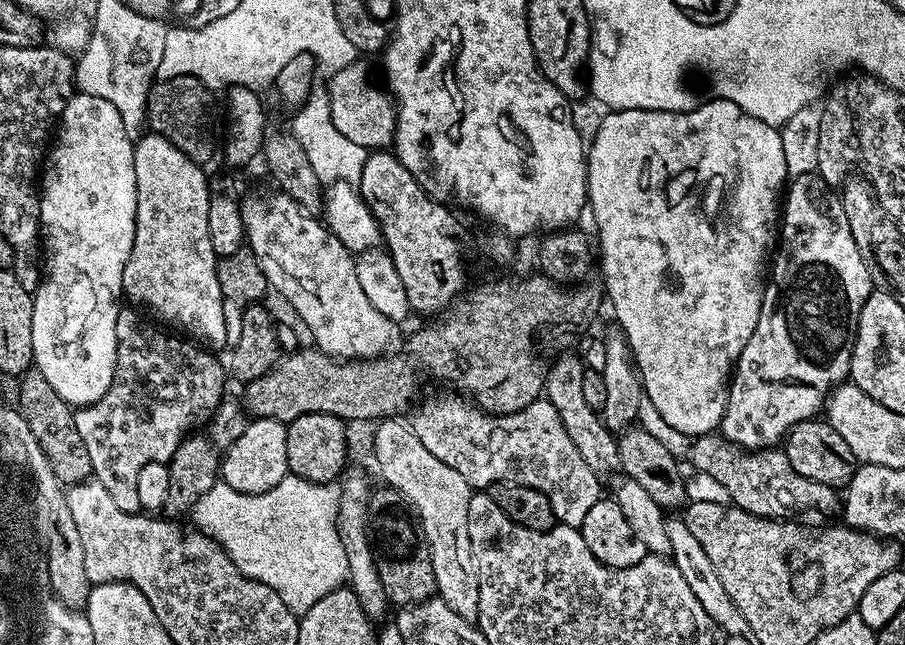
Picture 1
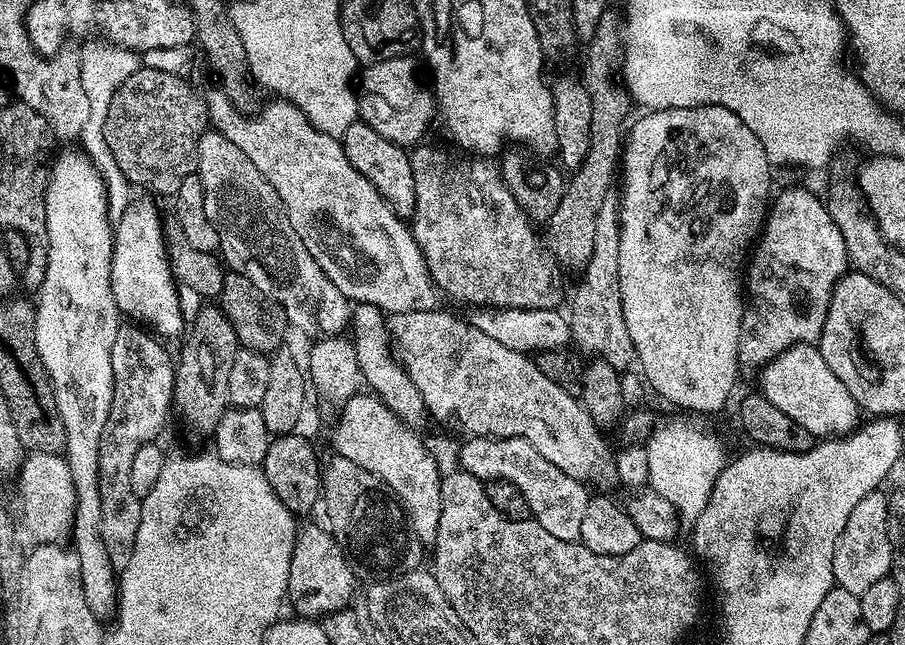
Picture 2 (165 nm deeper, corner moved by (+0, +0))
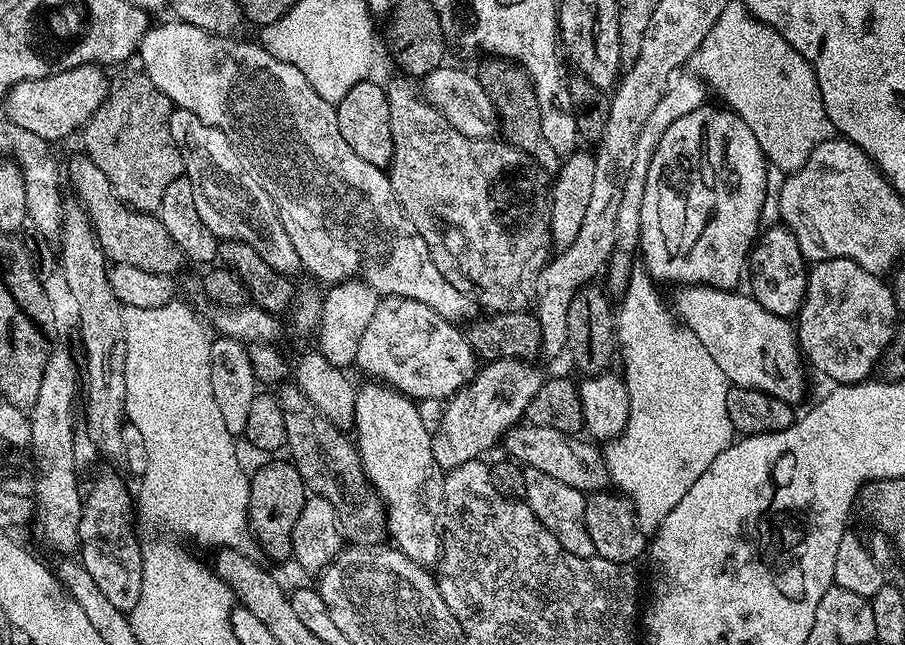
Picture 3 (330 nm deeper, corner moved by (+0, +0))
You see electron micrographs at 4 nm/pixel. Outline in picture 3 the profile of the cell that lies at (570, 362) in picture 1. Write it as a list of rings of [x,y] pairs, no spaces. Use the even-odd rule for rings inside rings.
[[[396,74],[392,81],[387,81],[386,87],[390,102],[390,134],[394,138],[394,154],[391,165],[387,169],[388,181],[392,183],[396,201],[404,209],[406,218],[410,218],[410,222],[414,222],[414,230],[418,230],[418,234],[422,234],[422,238],[430,250],[430,258],[434,258],[434,266],[438,266],[438,274],[442,274],[442,278],[446,278],[446,282],[450,282],[458,290],[467,292],[477,305],[484,306],[484,303],[488,303],[489,309],[509,312],[527,309],[533,303],[536,295],[536,283],[540,277],[540,272],[550,259],[548,248],[553,247],[550,226],[548,225],[552,201],[549,189],[546,184],[540,181],[539,174],[535,172],[537,169],[533,167],[534,161],[526,153],[519,152],[513,144],[507,143],[503,139],[476,140],[466,138],[466,134],[458,134],[458,130],[454,130],[454,126],[450,126],[450,122],[446,122],[444,115],[433,104],[429,104],[424,99],[418,91],[418,84],[415,79],[404,74]]]

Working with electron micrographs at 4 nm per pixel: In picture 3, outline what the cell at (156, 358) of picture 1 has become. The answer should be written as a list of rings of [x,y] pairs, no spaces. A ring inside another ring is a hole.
[[[112,470],[104,471],[85,495],[79,520],[78,556],[98,589],[118,611],[128,614],[142,594],[143,549],[134,544],[132,530],[134,496],[123,478]]]

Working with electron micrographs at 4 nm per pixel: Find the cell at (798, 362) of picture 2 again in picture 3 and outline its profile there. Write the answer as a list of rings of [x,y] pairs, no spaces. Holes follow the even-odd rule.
[[[686,284],[675,292],[675,315],[706,346],[706,354],[718,362],[729,385],[753,388],[787,404],[799,405],[806,392],[806,361],[791,319],[770,314],[752,295],[744,293],[743,296],[740,290]]]

